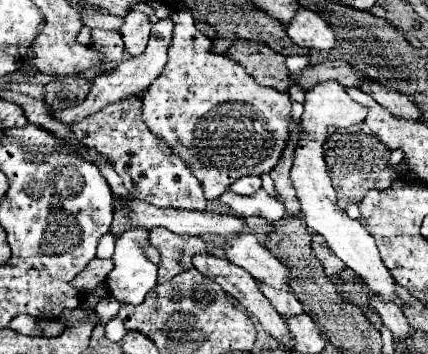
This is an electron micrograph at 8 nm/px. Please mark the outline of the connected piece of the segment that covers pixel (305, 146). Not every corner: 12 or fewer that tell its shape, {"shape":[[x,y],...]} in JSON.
{"shape":[[326,81],[304,97],[290,179],[304,221],[384,299],[372,235],[338,207],[322,145],[368,109]]}

